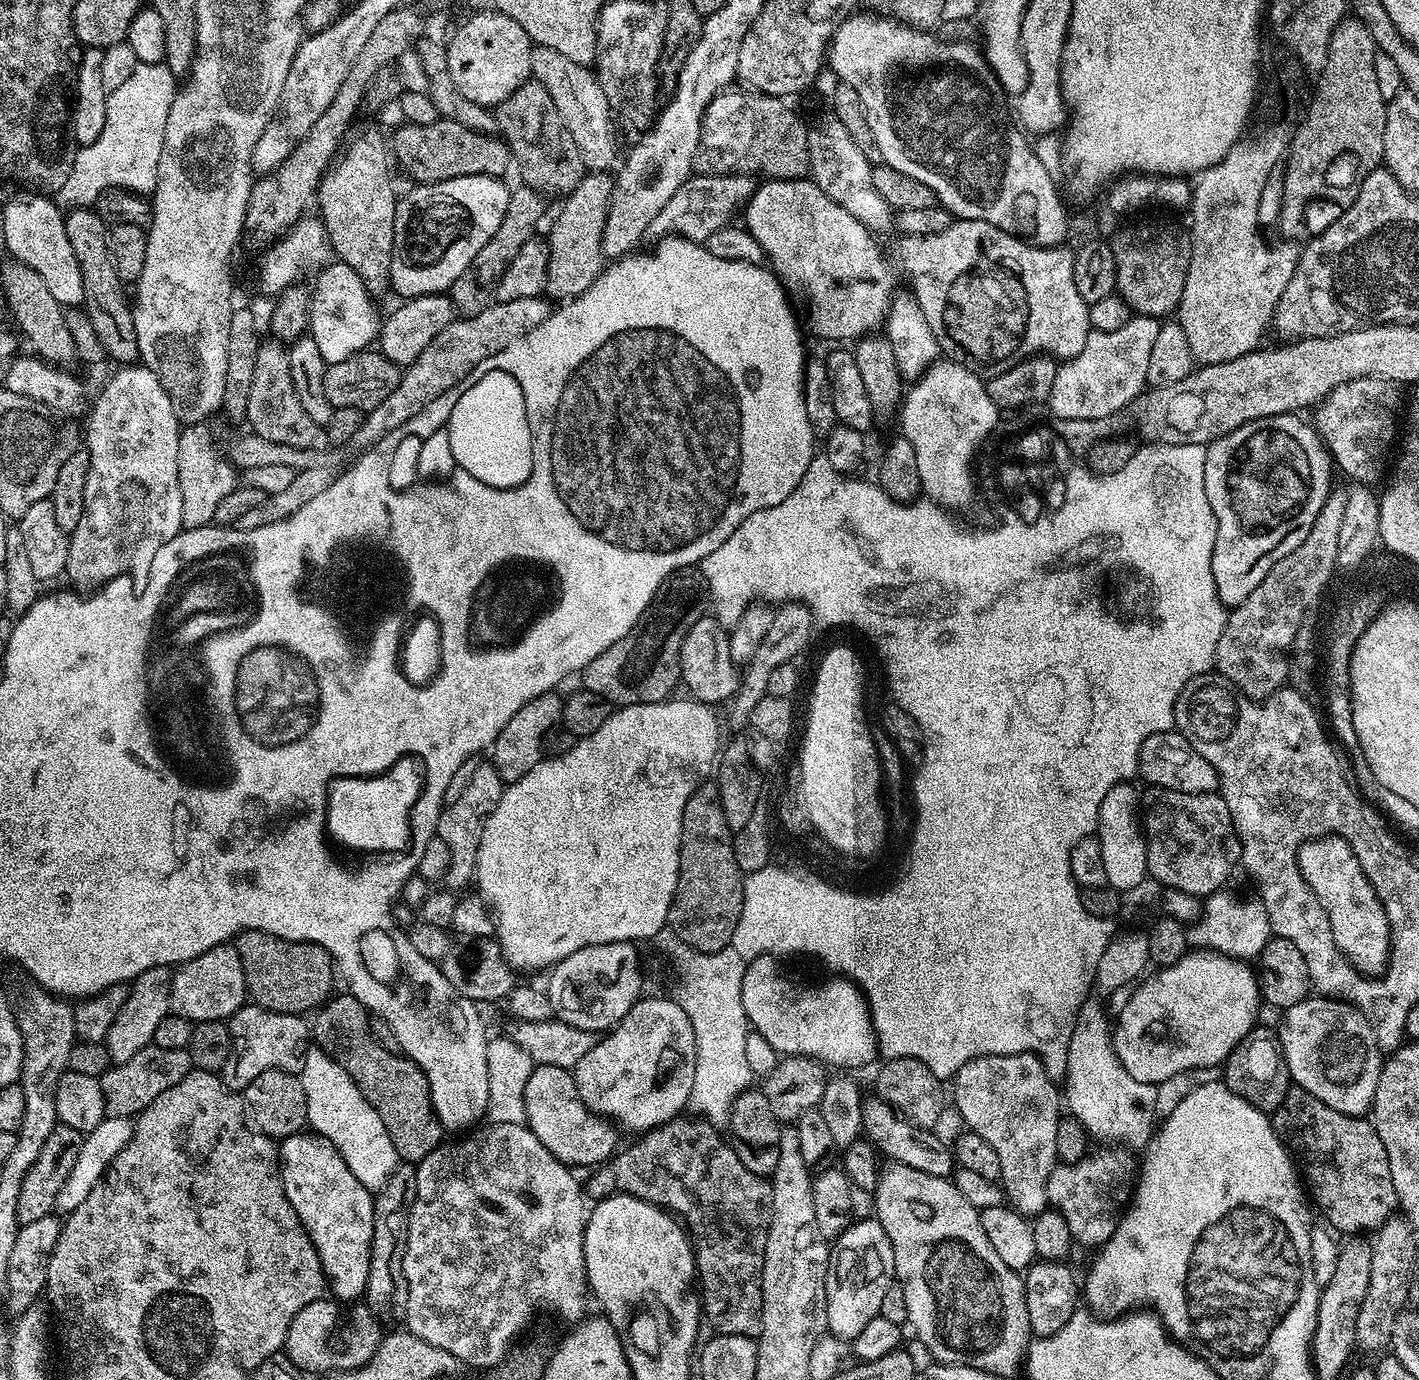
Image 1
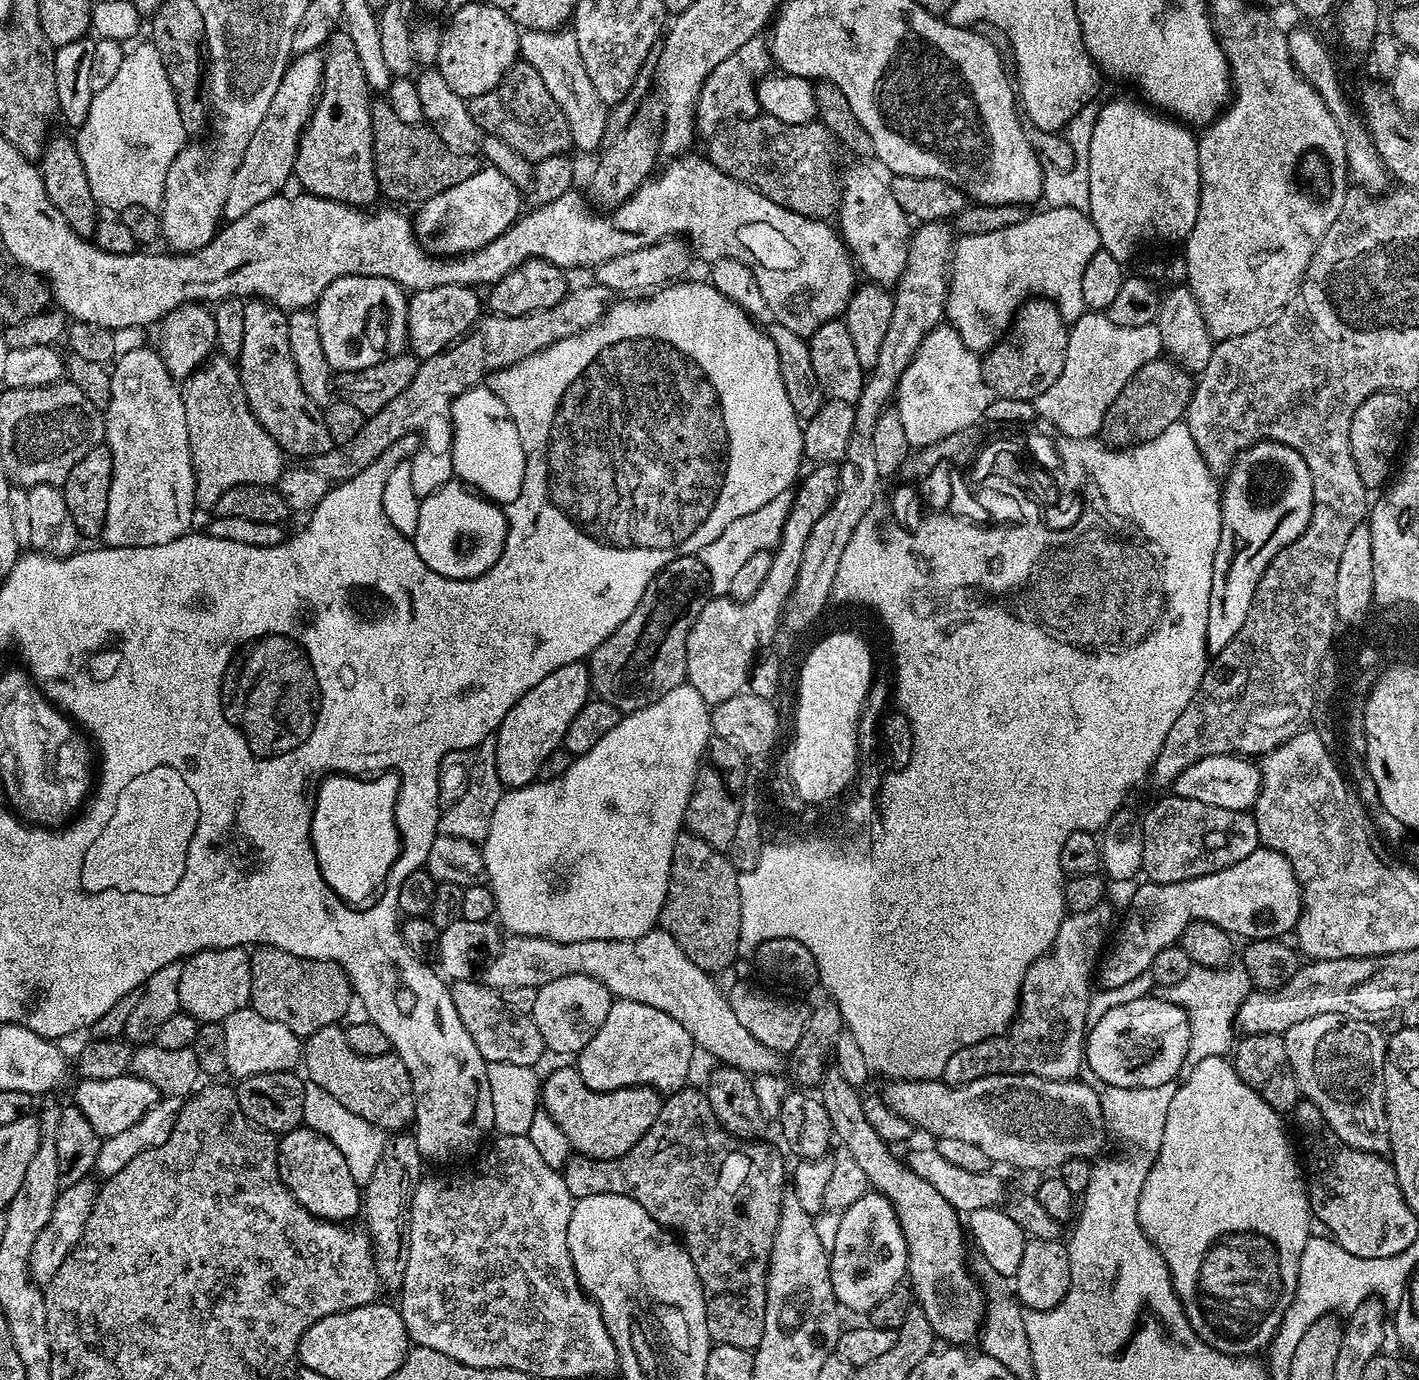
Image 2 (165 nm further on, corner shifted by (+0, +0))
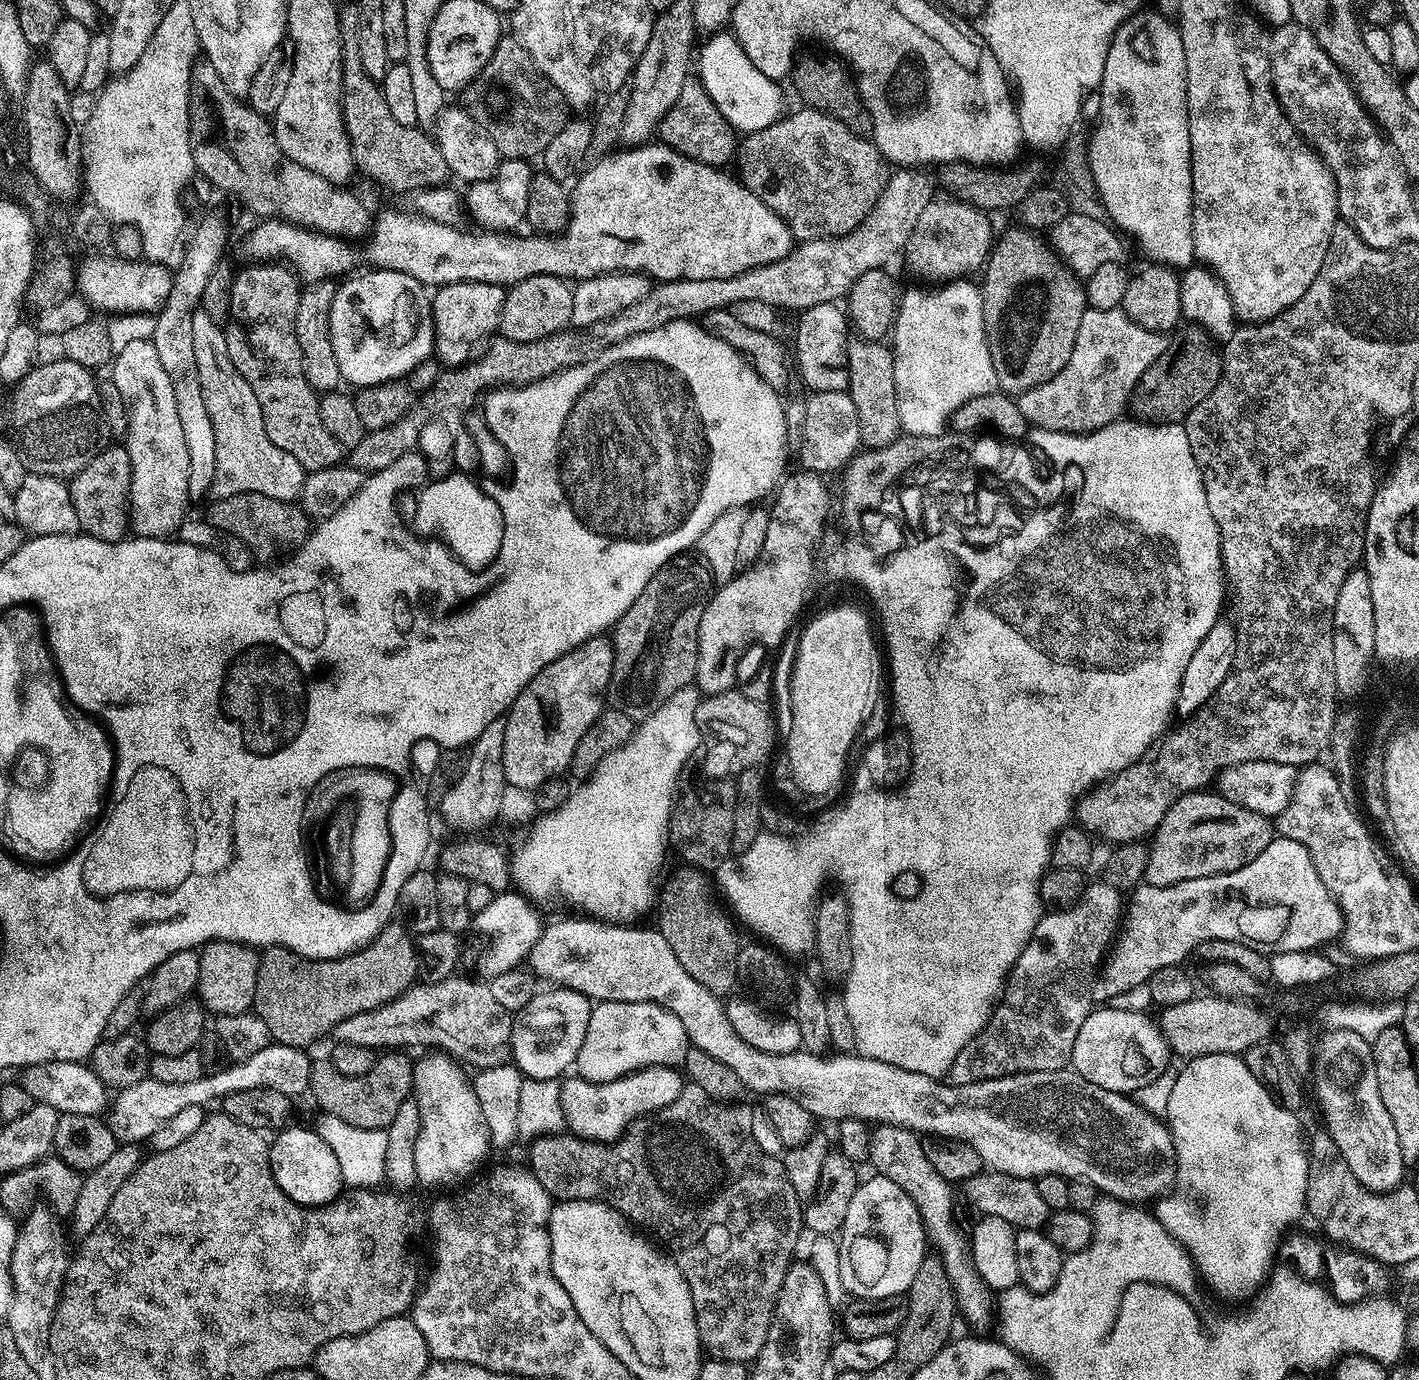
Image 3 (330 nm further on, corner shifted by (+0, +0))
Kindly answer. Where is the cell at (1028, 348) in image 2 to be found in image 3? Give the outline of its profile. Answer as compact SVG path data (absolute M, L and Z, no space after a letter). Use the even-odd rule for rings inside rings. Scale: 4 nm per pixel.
M1023 226L1012 228L1009 232L1002 233L1001 236L999 233L998 239L992 245L988 262L982 269L982 277L984 276L982 295L985 305L991 306L990 310L984 313L984 329L988 335L988 349L990 358L994 362L997 385L1009 394L1029 392L1034 386L1042 386L1042 382L1050 382L1050 378L1054 378L1054 374L1058 374L1058 370L1062 370L1062 366L1066 366L1066 362L1070 358L1070 350L1074 350L1074 338L1078 338L1078 326L1082 326L1082 314L1089 308L1088 299L1084 293L1084 280L1064 263L1056 248L1047 239L1044 241L1040 236L1043 235L1039 231Z

